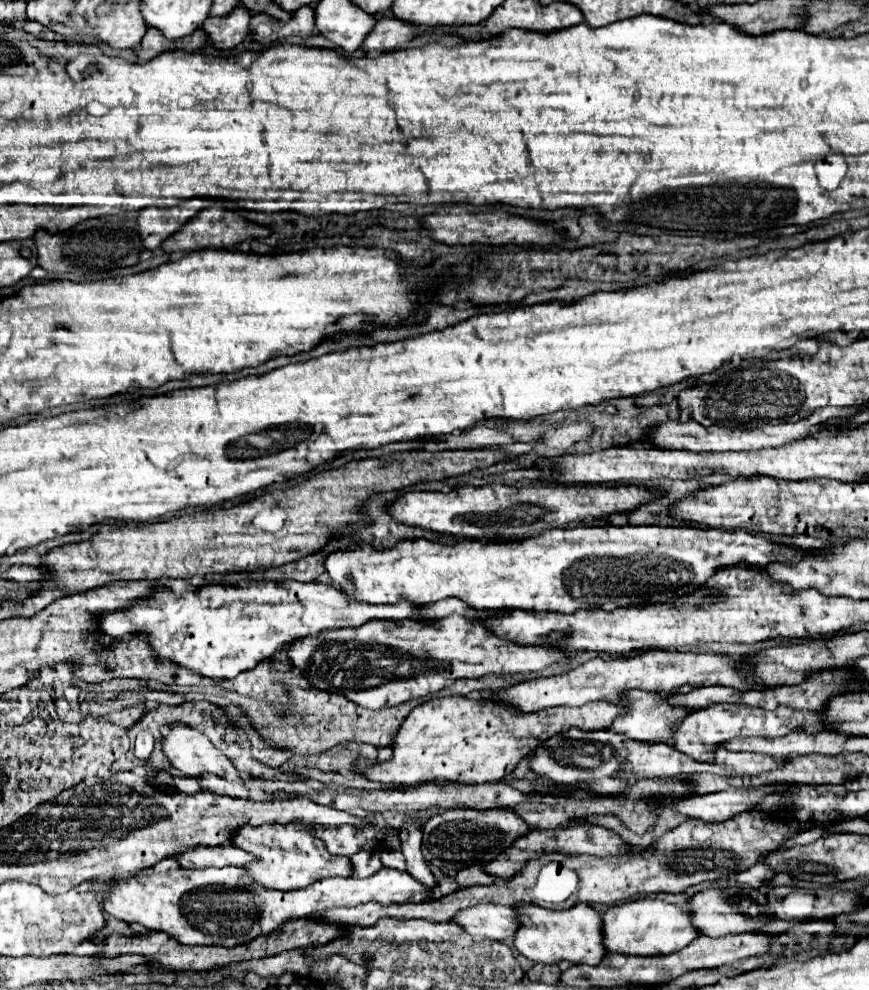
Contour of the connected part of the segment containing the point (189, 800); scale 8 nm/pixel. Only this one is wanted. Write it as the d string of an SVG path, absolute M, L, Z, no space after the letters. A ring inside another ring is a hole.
M128 771L126 779L124 775L112 775L110 779L88 777L82 783L90 785L90 789L78 793L78 837L74 837L74 841L78 841L78 853L66 853L62 861L46 865L46 869L50 869L50 881L58 881L62 893L94 877L112 879L122 873L152 867L192 845L222 845L230 839L230 831L246 823L252 827L262 823L286 825L290 821L300 821L304 825L318 823L324 827L338 827L344 823L356 827L364 825L364 821L354 815L318 805L306 797L252 801L202 791L194 795L176 791L176 795L168 797L158 789L158 785ZM162 813L166 817L162 817Z

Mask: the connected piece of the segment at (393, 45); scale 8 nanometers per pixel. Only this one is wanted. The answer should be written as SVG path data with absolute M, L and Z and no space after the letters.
M382 17L376 27L370 31L366 41L362 43L362 49L372 53L382 53L382 51L394 51L394 49L404 49L412 39L420 35L418 25L406 25L404 21L398 21L396 17Z

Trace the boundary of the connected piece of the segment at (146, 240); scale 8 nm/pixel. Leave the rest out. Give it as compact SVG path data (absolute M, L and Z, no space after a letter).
M146 207L138 215L138 231L146 249L156 251L162 247L162 241L172 237L186 221L190 221L198 209L188 207Z

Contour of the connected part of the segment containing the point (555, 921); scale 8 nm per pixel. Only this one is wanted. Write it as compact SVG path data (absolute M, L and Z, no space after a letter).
M534 903L514 905L514 911L518 913L518 929L514 935L514 947L532 961L552 965L566 959L574 963L596 965L606 953L602 945L602 937L600 937L600 929L602 929L600 913L586 903L576 903L574 907L564 909L562 913L544 909Z

